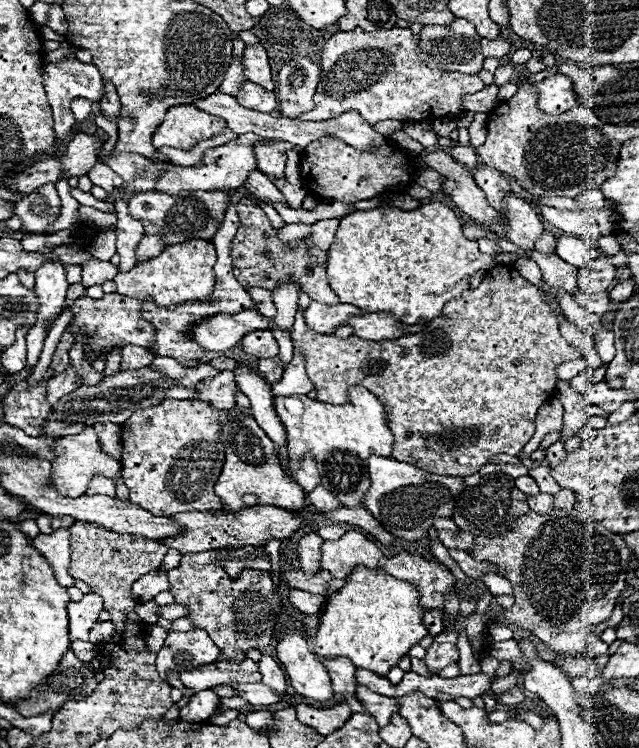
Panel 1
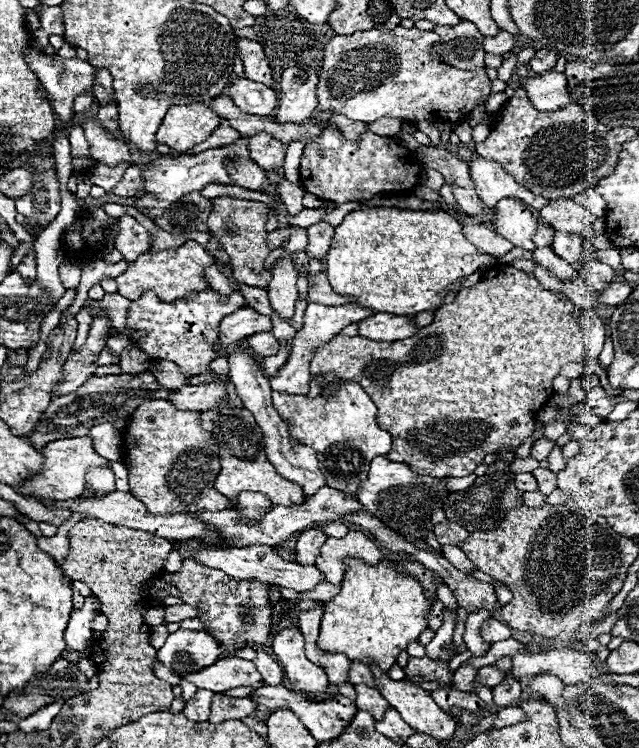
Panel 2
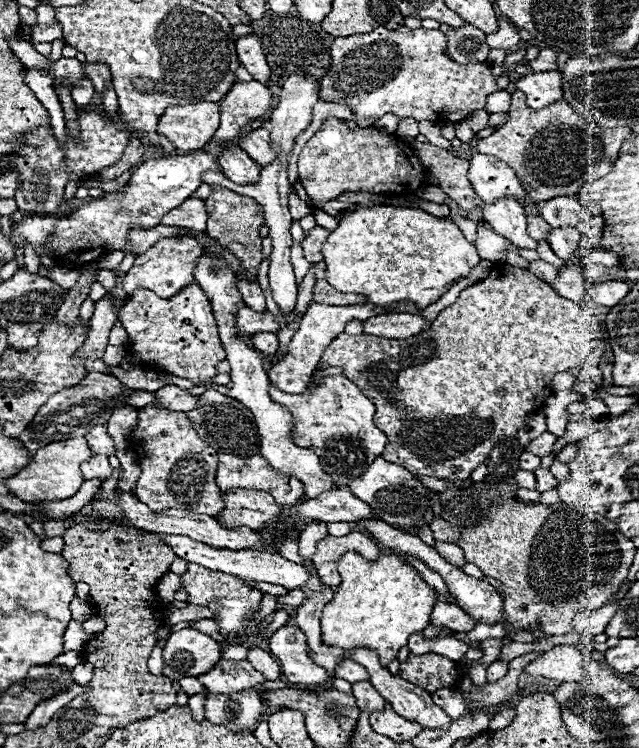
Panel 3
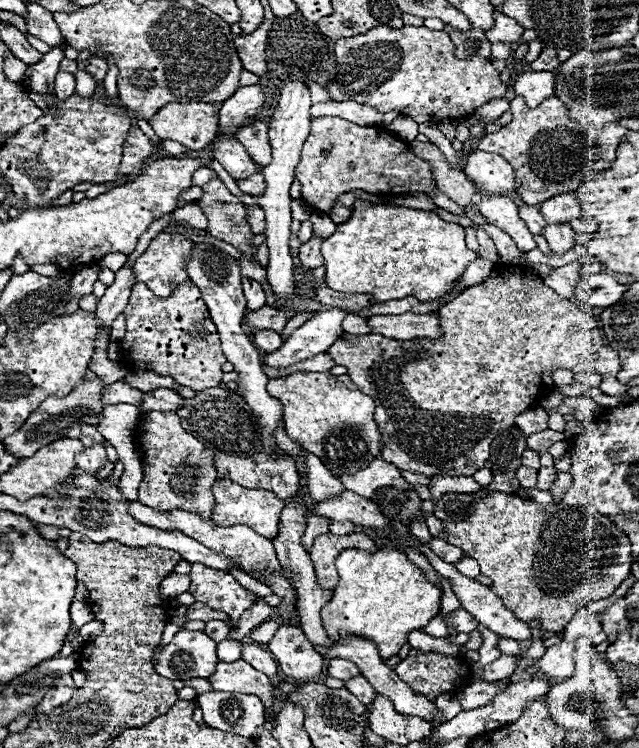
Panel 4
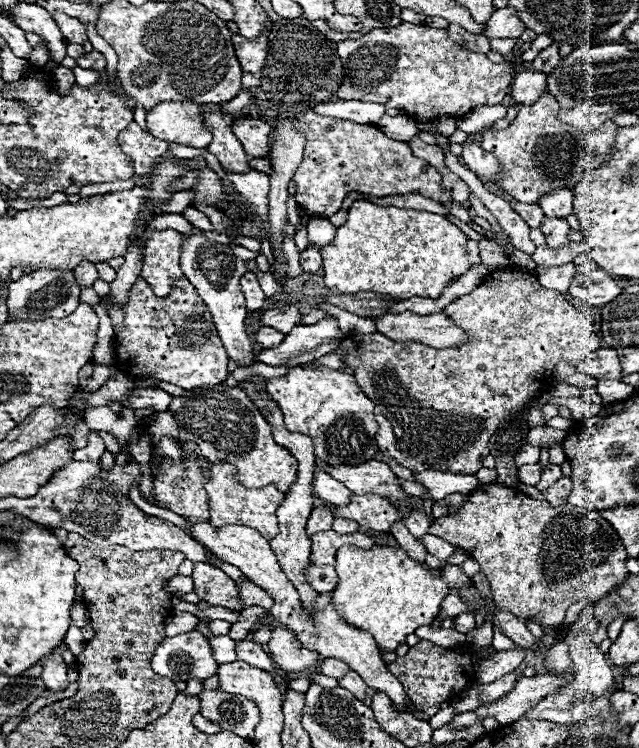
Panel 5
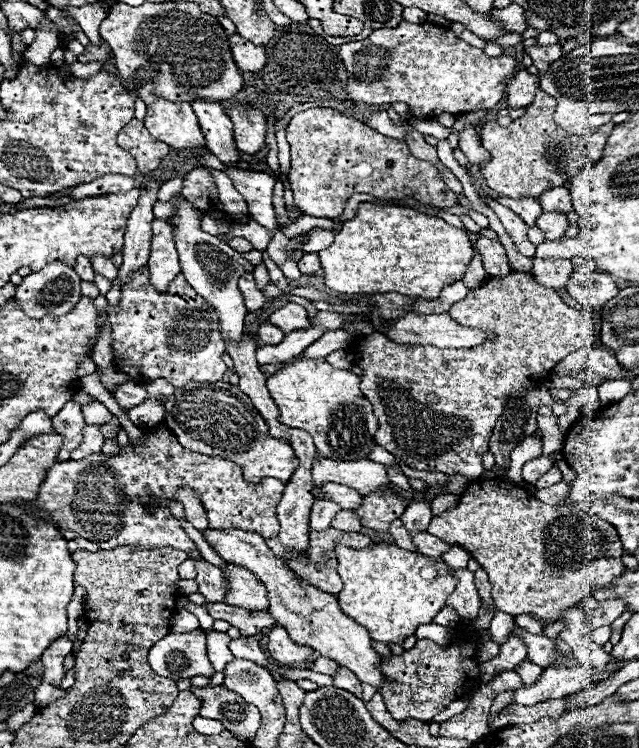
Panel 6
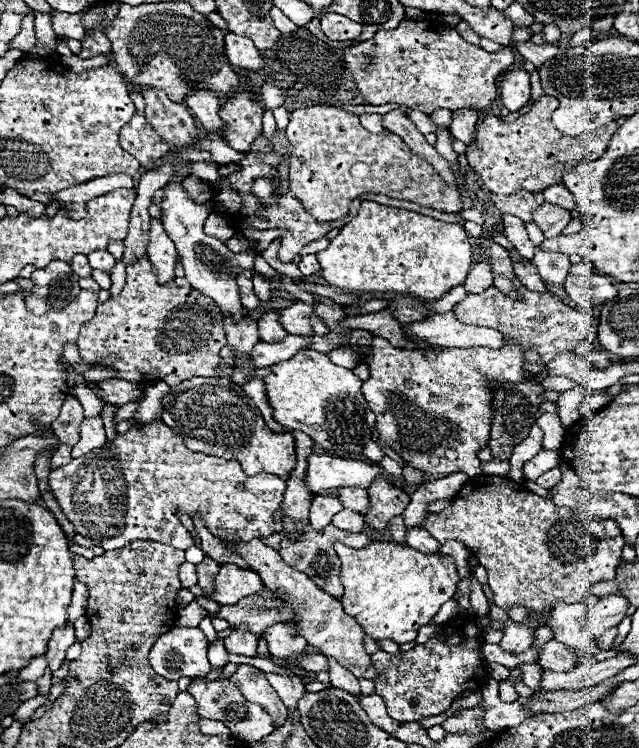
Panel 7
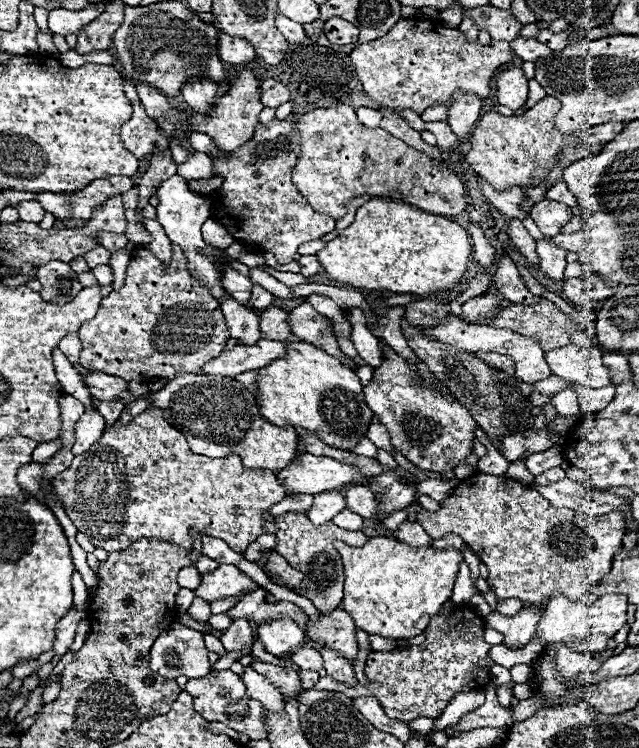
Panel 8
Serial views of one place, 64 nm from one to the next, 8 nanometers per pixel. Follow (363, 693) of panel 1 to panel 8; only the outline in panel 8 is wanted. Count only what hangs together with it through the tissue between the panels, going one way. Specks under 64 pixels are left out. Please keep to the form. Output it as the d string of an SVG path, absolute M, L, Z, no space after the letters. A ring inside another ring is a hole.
M320 648L318 650L322 660L324 660L324 668L328 672L328 676L332 676L338 682L346 682L350 686L356 684L356 676L352 672L352 664L344 658L344 654L336 652L336 650L328 650L328 648Z

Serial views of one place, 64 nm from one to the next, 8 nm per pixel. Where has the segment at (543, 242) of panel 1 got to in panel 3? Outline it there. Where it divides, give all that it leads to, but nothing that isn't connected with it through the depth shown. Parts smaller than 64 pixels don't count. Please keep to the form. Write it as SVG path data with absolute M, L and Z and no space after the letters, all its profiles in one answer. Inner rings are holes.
M528 212L528 232L530 236L540 242L540 240L548 240L548 232L552 226L548 226L536 212Z

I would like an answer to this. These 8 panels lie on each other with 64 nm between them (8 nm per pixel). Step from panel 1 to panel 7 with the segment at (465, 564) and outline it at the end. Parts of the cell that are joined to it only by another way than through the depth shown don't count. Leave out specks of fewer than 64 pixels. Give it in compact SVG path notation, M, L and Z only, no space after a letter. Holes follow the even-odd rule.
M414 526L414 528L406 528L406 544L424 552L424 554L432 554L432 552L438 552L438 542L420 526Z

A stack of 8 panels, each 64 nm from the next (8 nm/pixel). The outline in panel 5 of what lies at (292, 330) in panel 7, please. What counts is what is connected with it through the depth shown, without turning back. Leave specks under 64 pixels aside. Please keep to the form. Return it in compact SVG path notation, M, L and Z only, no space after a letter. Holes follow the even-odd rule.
M294 304L274 308L274 310L266 310L260 316L260 322L264 326L272 326L272 328L280 330L282 334L288 334L288 330L292 330L292 326L298 326L300 320L302 320L302 312Z

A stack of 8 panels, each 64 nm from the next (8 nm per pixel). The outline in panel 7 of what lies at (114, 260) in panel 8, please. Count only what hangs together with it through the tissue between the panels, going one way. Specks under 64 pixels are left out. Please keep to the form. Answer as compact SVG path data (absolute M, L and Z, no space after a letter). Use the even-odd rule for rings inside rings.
M118 260L116 264L114 264L114 268L112 268L112 288L110 288L110 296L118 296L120 294L120 290L124 288L124 284L126 284L126 266L124 266L124 262L122 260Z

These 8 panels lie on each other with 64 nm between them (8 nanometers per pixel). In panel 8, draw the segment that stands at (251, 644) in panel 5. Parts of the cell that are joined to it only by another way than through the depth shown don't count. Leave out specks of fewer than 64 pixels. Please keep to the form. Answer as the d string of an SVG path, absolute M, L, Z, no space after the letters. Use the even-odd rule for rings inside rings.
M238 618L236 622L232 622L232 626L224 630L220 640L222 640L222 644L224 644L224 648L228 652L234 652L234 650L240 650L242 646L246 646L252 640L252 632L250 632L248 620L246 618Z

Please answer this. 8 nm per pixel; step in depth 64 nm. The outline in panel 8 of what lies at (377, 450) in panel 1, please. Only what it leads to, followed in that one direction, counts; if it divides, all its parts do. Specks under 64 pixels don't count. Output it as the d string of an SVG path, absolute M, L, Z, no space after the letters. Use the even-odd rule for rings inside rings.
M292 340L284 358L258 370L254 386L264 420L276 426L290 424L294 428L304 428L338 450L354 448L356 442L364 438L372 420L372 410L364 406L362 384L356 372L304 340Z

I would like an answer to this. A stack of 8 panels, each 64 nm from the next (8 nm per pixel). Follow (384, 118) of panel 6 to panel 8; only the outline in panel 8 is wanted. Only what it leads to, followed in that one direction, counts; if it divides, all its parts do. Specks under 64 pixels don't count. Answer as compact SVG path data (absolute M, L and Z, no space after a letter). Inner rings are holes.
M356 108L356 114L358 114L358 120L368 126L368 128L378 128L380 126L380 120L382 120L382 112L380 110L372 110L372 108Z

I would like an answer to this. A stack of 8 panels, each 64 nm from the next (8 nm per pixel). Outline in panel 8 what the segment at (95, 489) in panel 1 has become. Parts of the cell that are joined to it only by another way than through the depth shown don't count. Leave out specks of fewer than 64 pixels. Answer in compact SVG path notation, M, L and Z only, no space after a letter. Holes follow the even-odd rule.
M86 410L76 422L76 440L72 446L72 454L84 454L92 444L96 444L104 432L104 416L98 410Z

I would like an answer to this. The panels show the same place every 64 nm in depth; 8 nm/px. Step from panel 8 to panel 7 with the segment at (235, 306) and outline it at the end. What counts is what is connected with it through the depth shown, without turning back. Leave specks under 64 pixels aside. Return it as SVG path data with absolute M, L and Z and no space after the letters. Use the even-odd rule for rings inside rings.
M224 314L224 330L234 352L250 352L260 342L256 322L246 314L238 322L234 322L230 314Z

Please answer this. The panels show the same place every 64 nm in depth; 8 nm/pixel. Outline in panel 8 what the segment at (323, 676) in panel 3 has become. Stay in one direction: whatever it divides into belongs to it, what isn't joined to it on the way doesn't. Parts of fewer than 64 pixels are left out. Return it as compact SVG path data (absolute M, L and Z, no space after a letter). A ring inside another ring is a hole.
M276 618L258 626L258 640L272 656L286 658L304 642L304 632L290 618Z

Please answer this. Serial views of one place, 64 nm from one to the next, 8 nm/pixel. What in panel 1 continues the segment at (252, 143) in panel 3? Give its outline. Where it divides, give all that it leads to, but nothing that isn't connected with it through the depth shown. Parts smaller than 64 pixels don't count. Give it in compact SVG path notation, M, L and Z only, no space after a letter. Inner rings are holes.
M256 142L254 154L256 154L258 170L264 174L270 174L274 178L284 178L286 148L288 148L286 142L272 142L272 144Z

